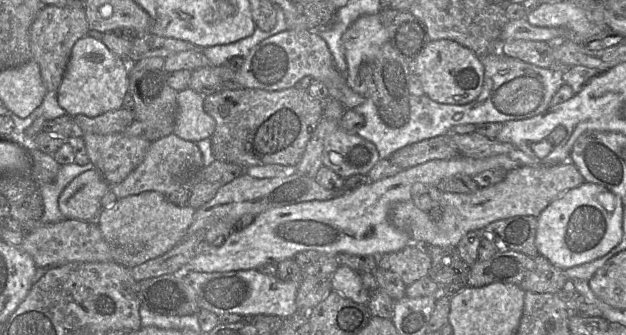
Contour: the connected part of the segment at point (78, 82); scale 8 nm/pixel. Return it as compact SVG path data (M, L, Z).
M86 35L74 44L61 84L57 101L67 115L96 117L122 108L123 98L129 91L129 64L114 55L101 41Z

